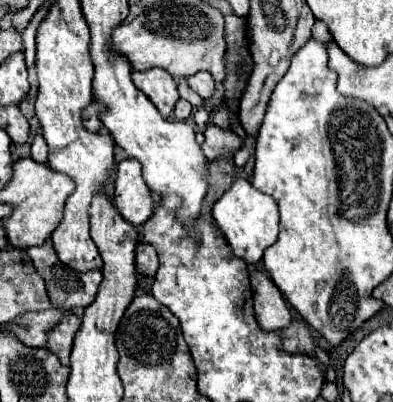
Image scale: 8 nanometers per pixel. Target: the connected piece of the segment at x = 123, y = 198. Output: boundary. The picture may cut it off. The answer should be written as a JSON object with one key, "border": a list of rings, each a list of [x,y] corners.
{"border":[[[126,158],[118,164],[114,206],[120,216],[134,226],[144,224],[152,216],[152,192],[142,178],[136,158]]]}

